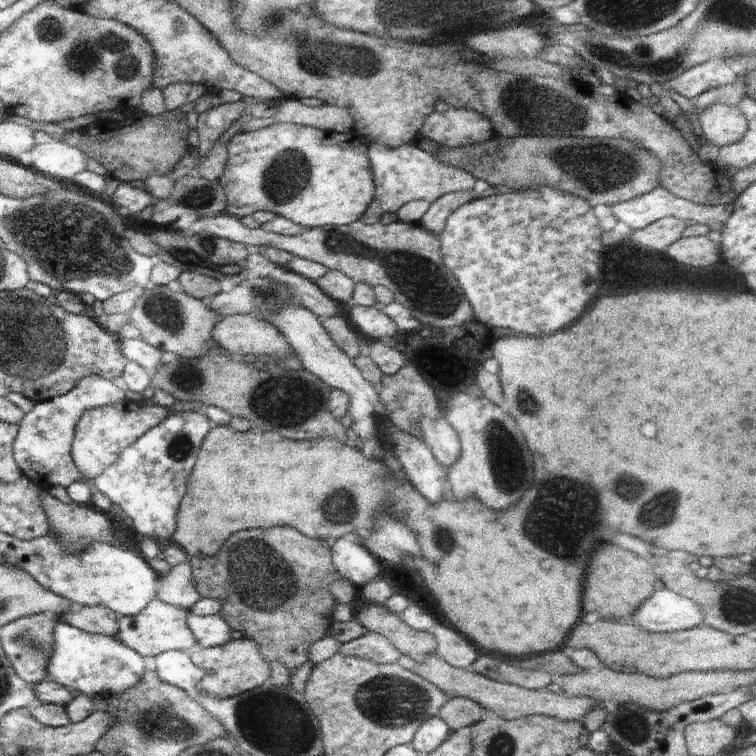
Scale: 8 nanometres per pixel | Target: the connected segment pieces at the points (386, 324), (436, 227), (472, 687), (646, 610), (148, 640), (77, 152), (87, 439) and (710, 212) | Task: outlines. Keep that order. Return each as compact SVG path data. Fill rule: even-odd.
M352 304L348 307L352 324L369 336L370 342L380 340L383 336L394 336L398 332L397 324L376 307Z
M462 191L441 196L428 207L420 223L428 232L440 236L440 232L444 230L446 219L463 204L478 198L474 193L475 191Z
M405 654L398 657L397 663L420 674L425 681L437 686L448 698L469 698L477 702L484 710L492 710L498 714L498 717L509 721L532 715L546 715L561 721L581 721L590 711L599 706L599 701L590 697L570 697L564 692L552 692L547 688L536 690L510 683L501 683L481 674L473 673L468 669L453 667L438 654L430 655L428 662L423 663L424 666L418 666L415 660Z
M656 590L629 622L650 632L671 633L702 626L704 612L696 602L672 590Z
M154 597L138 614L119 617L115 636L143 657L182 649L192 651L196 648L195 638L186 624L187 612L186 609L162 602Z
M55 134L54 142L42 143L32 150L34 167L46 176L71 184L76 174L87 170L88 157L76 146L71 147L59 140Z
M129 401L87 410L76 423L75 437L71 444L72 458L84 478L94 480L104 469L114 464L120 454L151 428L158 426L171 410L153 401Z
M662 186L656 187L653 191L649 193L644 193L640 195L640 198L635 198L623 203L616 203L616 206L612 208L612 212L624 220L626 224L632 226L634 230L636 228L644 228L646 225L661 219L662 217L676 217L677 219L682 219L687 222L702 223L705 225L724 225L725 222L730 218L733 211L733 205L701 205L700 203L695 203L689 201L688 199L683 199L682 197L677 197L674 193L666 190Z

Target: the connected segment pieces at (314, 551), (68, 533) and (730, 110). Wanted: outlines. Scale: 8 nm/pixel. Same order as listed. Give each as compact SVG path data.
M284 526L284 528L268 528L268 530L244 530L244 532L236 532L236 534L232 534L232 536L224 542L224 546L220 548L218 554L211 557L192 557L190 564L192 567L193 583L198 594L201 597L217 600L221 604L218 616L222 617L231 629L240 630L240 632L243 632L249 639L254 639L265 662L270 663L272 661L280 661L291 673L292 670L296 670L302 662L308 660L308 650L310 646L316 642L316 640L320 640L326 636L332 624L335 622L332 617L332 612L336 601L329 591L329 584L344 578L336 570L331 559L331 548L328 548L328 544L326 544L324 540L312 540L312 538L306 538L306 536L300 534L298 530L294 530L294 528L286 528L286 526Z
M45 488L44 491L39 494L39 499L50 521L50 531L54 531L55 535L65 542L65 547L68 548L69 551L83 551L96 541L110 543L114 540L114 531L107 513L95 507L90 507L90 505L62 503L62 501L50 495Z
M716 103L695 117L703 135L719 148L737 143L747 131L747 118L738 105Z

